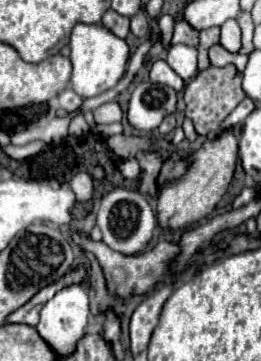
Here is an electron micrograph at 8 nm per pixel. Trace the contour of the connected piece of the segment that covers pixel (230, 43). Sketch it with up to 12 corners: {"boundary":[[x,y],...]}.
{"boundary":[[236,19],[222,25],[220,45],[228,51],[242,47]]}

